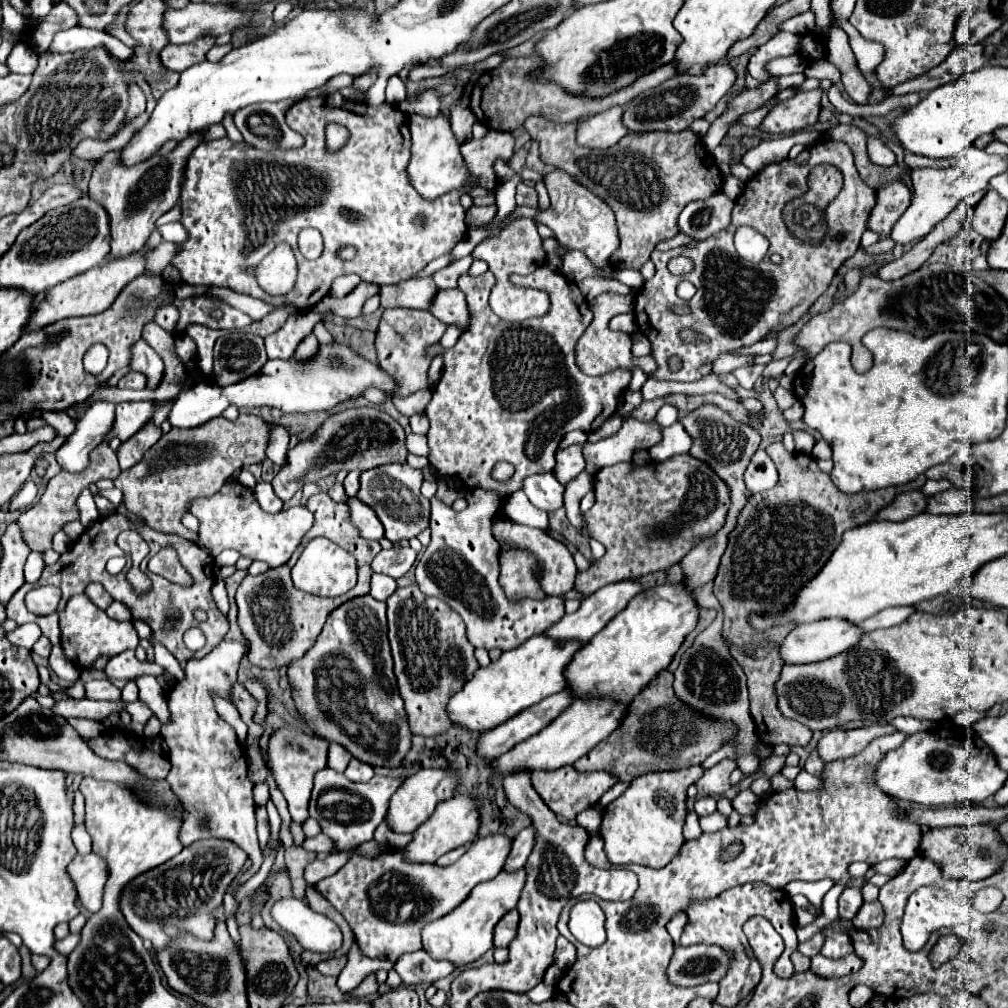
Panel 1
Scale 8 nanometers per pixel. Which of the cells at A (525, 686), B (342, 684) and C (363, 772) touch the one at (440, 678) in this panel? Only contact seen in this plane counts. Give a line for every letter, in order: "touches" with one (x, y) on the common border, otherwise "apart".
A: touches (454, 694)
B: touches (394, 672)
C: apart

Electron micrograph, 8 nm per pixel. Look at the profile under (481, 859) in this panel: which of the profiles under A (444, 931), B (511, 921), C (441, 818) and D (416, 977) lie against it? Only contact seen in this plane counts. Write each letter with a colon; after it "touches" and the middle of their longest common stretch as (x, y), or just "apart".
A: touches (455, 907)
B: apart
C: touches (415, 862)
D: touches (407, 953)

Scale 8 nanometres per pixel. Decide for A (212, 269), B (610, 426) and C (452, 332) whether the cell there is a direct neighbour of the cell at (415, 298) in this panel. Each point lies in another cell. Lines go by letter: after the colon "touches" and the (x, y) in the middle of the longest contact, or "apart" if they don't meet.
A: touches (395, 283)
B: apart
C: apart

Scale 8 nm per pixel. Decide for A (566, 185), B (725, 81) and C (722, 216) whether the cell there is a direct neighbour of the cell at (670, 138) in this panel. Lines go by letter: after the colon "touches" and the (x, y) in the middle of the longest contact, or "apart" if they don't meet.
A: touches (600, 199)
B: touches (658, 130)
C: touches (689, 203)

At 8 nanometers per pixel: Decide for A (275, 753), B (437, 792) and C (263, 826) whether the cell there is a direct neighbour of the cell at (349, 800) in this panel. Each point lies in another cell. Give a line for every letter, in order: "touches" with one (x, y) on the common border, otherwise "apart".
A: touches (311, 790)
B: touches (392, 796)
C: apart

